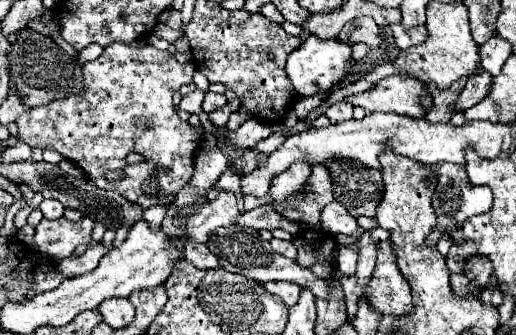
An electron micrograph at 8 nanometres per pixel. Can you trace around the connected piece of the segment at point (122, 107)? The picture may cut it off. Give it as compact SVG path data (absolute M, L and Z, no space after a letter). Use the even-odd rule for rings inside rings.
M111 44L111 46L107 46L107 48L103 50L103 54L101 54L97 60L83 64L83 78L85 78L85 92L83 92L83 94L73 94L73 96L63 98L63 100L53 100L53 102L49 102L49 104L45 104L45 106L31 108L31 110L23 112L23 114L17 118L19 138L21 138L23 142L27 142L31 148L41 148L41 150L43 150L43 148L55 148L63 158L67 158L67 160L75 162L79 168L83 168L83 172L87 174L87 178L89 178L93 184L97 184L99 188L105 188L105 190L117 190L117 192L123 194L127 200L139 204L143 210L147 210L147 208L151 208L151 206L169 206L169 204L175 200L177 192L179 192L179 190L189 182L189 178L193 176L193 158L195 158L197 150L199 150L201 144L203 144L203 130L193 128L189 122L183 122L183 120L179 118L179 114L177 114L177 108L173 106L173 100L171 100L171 98L173 98L173 92L177 92L183 84L189 84L189 82L191 82L193 70L195 70L193 64L179 64L179 62L173 58L173 54L171 54L169 50L157 50L157 48L153 48L153 46L133 48L133 46L129 46L129 44ZM95 124L121 124L121 128L119 128L119 132L117 132L117 128L109 128L109 130L101 128L101 130L97 130ZM131 152L141 154L145 160L143 160L143 162L137 162L137 164L127 164L125 158L127 158L127 154L131 154ZM105 170L125 170L127 178L125 178L125 180L119 180L119 182L115 182L115 184L109 184L109 182L105 180Z

